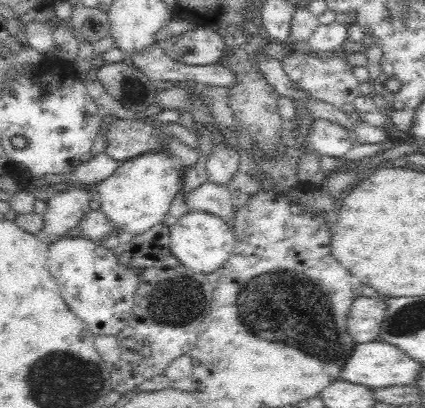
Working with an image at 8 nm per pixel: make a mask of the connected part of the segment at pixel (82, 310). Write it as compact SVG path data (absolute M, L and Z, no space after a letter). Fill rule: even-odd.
M68 236L61 238L59 241L48 246L46 260L49 273L58 282L65 303L74 314L77 314L78 318L84 321L93 335L117 335L118 331L122 330L122 326L126 326L132 313L134 290L138 286L138 275L134 273L134 269L121 265L111 250L103 248L88 238Z

